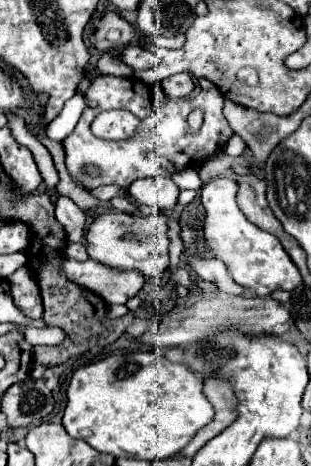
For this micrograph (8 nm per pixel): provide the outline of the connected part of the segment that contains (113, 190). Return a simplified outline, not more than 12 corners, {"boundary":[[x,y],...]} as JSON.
{"boundary":[[106,185],[94,189],[92,195],[110,201],[114,197],[126,197],[128,191]]}

